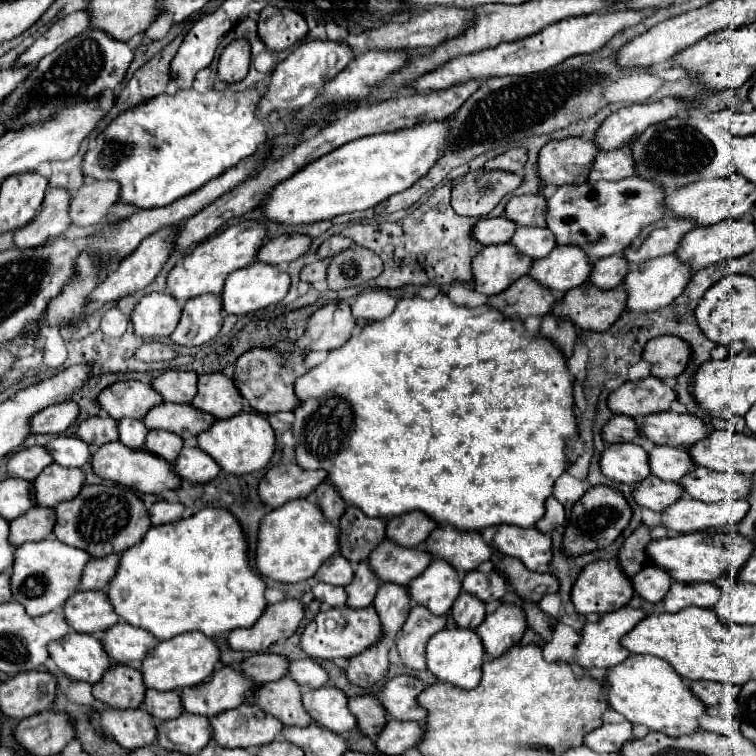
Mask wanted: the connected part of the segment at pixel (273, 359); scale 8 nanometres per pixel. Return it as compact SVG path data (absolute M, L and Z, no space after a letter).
M279 341L273 347L255 347L243 353L237 359L235 369L235 385L241 395L249 401L249 405L259 413L279 413L293 411L299 405L295 395L295 381L305 375L309 369L305 367L305 349L299 349L293 341Z

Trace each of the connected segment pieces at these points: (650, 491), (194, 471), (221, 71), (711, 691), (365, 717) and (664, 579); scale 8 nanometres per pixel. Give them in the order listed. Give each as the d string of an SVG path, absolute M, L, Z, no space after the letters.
M649 475L645 481L641 481L641 485L633 491L635 501L641 507L653 509L653 511L663 511L669 505L673 505L679 497L683 495L683 487L679 483L669 483L663 481L655 475Z
M185 445L173 465L175 473L181 479L193 483L207 483L221 471L221 467L213 459L209 459L209 455L197 445Z
M241 37L231 41L223 49L217 65L217 75L223 83L237 83L245 79L249 65L251 65L251 47L249 47L249 41Z
M695 681L695 683L691 683L691 689L695 695L699 695L699 699L707 707L719 705L719 701L723 697L723 685L715 683L715 681Z
M363 695L363 697L349 699L349 709L357 717L359 729L365 735L375 739L383 731L383 727L387 723L387 711L383 709L383 705L379 703L379 699L375 695Z
M657 565L645 567L645 571L639 571L631 581L633 581L635 593L639 593L649 603L663 601L663 597L667 595L667 591L673 583L669 573L663 571L661 567L657 567Z

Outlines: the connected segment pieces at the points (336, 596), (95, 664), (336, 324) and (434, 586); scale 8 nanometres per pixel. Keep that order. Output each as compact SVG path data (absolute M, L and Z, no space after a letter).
M319 581L319 583L313 587L313 593L315 593L315 597L317 597L321 603L325 603L325 605L329 605L329 607L341 607L341 605L347 603L345 587L335 587L335 585L321 583L321 581Z
M77 631L53 641L49 653L55 665L75 681L97 683L113 665L113 659L105 653L103 643L95 635Z
M333 301L323 305L309 321L307 335L311 335L313 351L333 351L341 347L355 329L355 319L351 307L343 301Z
M433 559L433 563L409 583L409 593L417 605L429 607L435 615L445 615L461 593L461 577L447 561Z

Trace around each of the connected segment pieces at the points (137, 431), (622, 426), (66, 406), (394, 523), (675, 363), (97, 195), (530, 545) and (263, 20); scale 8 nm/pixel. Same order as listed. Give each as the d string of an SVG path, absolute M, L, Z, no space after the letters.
M121 419L119 421L119 441L133 449L143 449L147 437L145 423L139 419Z
M613 415L603 429L603 439L607 443L629 443L629 441L637 441L639 437L641 433L637 421L625 415Z
M63 401L59 405L45 407L45 411L37 413L31 423L31 433L63 433L67 431L79 417L79 405L75 401Z
M409 511L405 515L389 519L387 539L397 541L401 547L419 547L435 527L437 523L429 519L429 515L419 511Z
M661 335L651 339L645 347L643 359L653 365L651 375L659 379L677 377L685 371L691 357L691 345L673 335Z
M87 181L71 201L73 225L89 227L105 219L111 205L119 201L117 181Z
M499 527L493 547L501 551L503 555L521 559L531 571L537 571L539 567L545 567L553 559L553 543L551 537L541 533L535 527L523 529L523 527Z
M265 7L259 17L259 37L271 51L283 51L305 39L307 21L291 9Z

